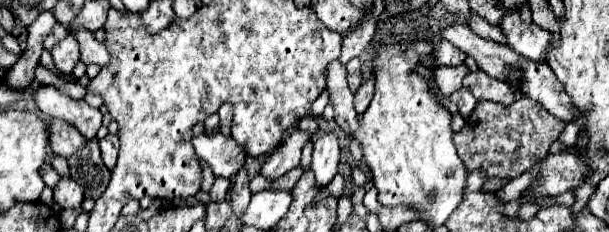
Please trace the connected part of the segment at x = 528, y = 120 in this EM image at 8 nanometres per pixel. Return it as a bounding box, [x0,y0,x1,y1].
[454,98,566,178]

